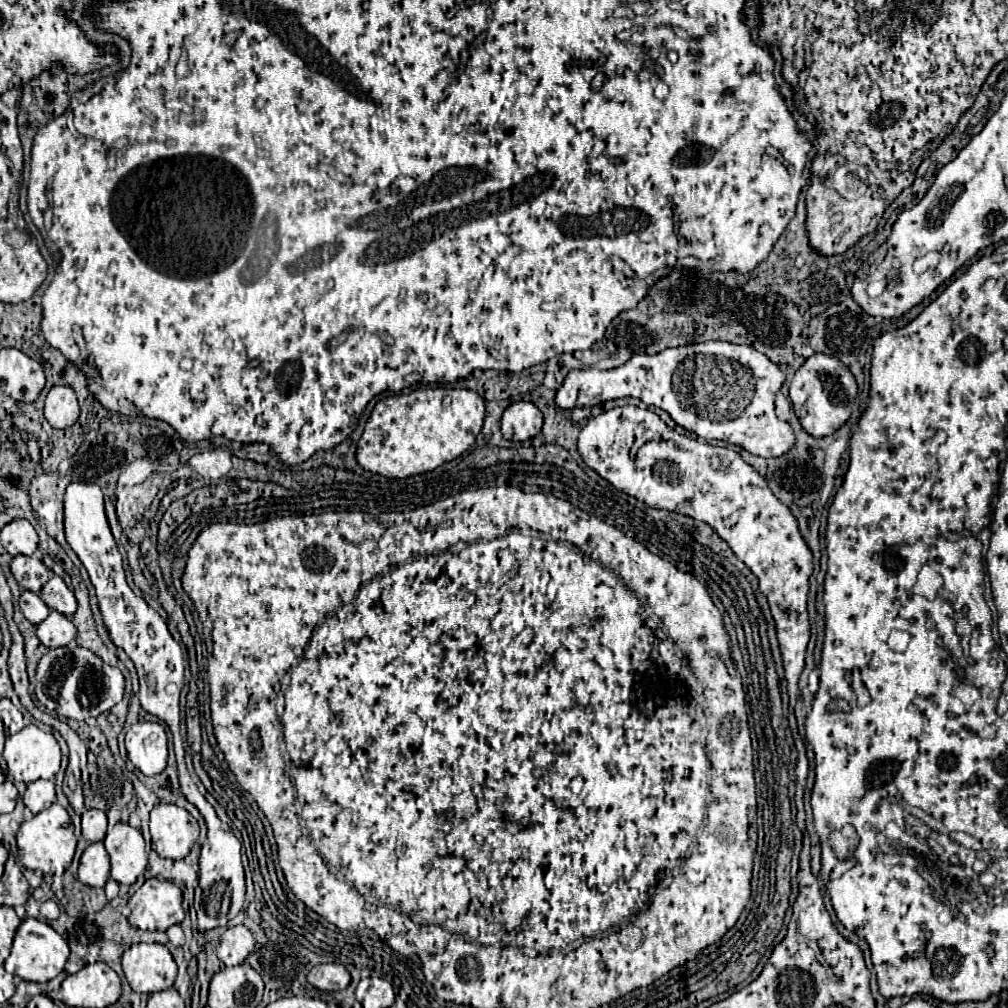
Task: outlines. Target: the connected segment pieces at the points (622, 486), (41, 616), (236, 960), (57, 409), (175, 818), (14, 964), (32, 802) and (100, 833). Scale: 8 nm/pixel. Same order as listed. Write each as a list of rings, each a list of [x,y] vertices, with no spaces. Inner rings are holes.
[[[626,405],[604,411],[598,417],[590,419],[578,435],[578,453],[588,467],[592,467],[600,477],[608,479],[618,491],[624,491],[626,495],[632,495],[650,507],[676,511],[708,523],[730,545],[734,555],[742,563],[746,563],[746,567],[758,577],[758,587],[768,599],[770,613],[776,623],[776,637],[782,651],[792,709],[796,703],[798,677],[804,669],[804,655],[810,639],[806,599],[808,599],[808,579],[812,575],[812,551],[804,543],[798,531],[798,521],[796,517],[792,517],[792,511],[774,497],[774,493],[768,489],[768,483],[734,449],[710,445],[700,439],[680,435],[674,429],[670,429],[650,409]],[[648,435],[652,435],[650,441],[646,441]]]
[[[22,591],[22,595],[20,595],[20,611],[34,625],[44,621],[48,617],[48,613],[50,613],[48,605],[32,591]]]
[[[234,925],[220,937],[218,959],[224,965],[240,965],[252,953],[254,945],[256,945],[256,939],[252,931],[244,925]]]
[[[54,385],[44,401],[44,415],[56,429],[66,429],[78,421],[80,405],[76,393],[68,385]]]
[[[158,803],[150,811],[154,851],[164,859],[184,859],[198,841],[198,821],[182,807]]]
[[[28,917],[22,921],[22,925],[16,931],[14,945],[12,945],[10,957],[4,963],[4,968],[24,981],[46,983],[64,971],[64,963],[67,962],[69,955],[70,948],[67,940],[60,937],[48,923]]]
[[[34,781],[24,793],[24,805],[36,815],[56,801],[54,781]]]
[[[88,809],[82,813],[82,837],[90,843],[102,841],[106,835],[106,813],[100,809]]]

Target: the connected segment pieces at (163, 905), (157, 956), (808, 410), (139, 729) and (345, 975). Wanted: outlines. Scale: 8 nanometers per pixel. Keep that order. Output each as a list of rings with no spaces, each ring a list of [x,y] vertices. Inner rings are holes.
[[[148,879],[128,901],[130,925],[148,931],[166,931],[182,923],[182,889],[170,881]]]
[[[160,943],[156,947],[132,945],[122,957],[122,969],[130,987],[146,995],[172,987],[176,979],[176,961]]]
[[[814,353],[812,357],[808,357],[790,383],[790,399],[794,405],[794,413],[800,419],[802,427],[814,437],[832,435],[848,421],[852,403],[856,399],[856,391],[858,385],[850,369],[824,353]]]
[[[138,721],[126,733],[128,757],[144,775],[158,775],[166,769],[168,739],[158,723]]]
[[[342,963],[316,965],[308,973],[308,983],[320,991],[338,991],[350,985],[350,973]]]

